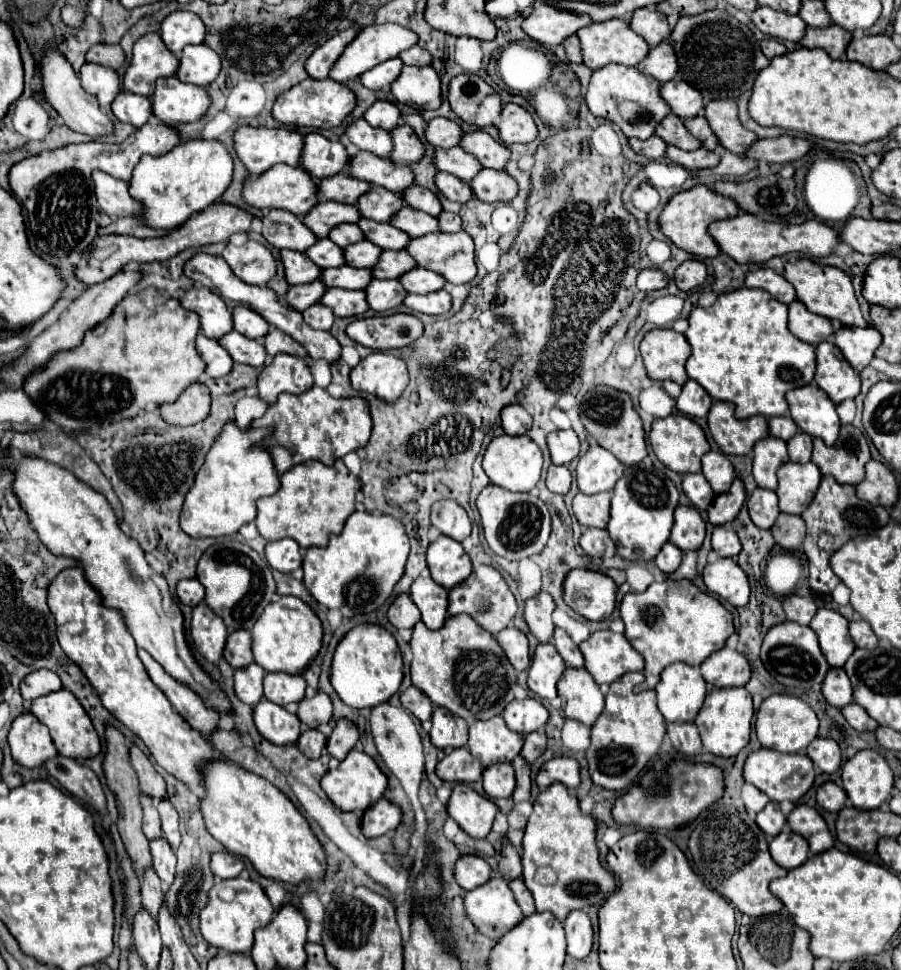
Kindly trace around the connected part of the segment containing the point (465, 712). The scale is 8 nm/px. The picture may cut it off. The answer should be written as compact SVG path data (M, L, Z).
M460 614L460 616L450 616L446 624L440 630L430 630L426 624L418 622L414 626L414 636L410 642L414 660L410 664L410 674L412 674L412 684L420 688L434 706L448 708L456 716L462 716L466 722L472 720L488 720L492 716L498 716L504 712L506 704L514 700L512 688L516 686L516 670L514 666L506 660L506 654L502 652L500 644L496 644L494 636L486 632L482 626L478 626L470 616Z

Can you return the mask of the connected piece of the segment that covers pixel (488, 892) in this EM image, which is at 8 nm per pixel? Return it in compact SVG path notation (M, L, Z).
M492 878L480 888L470 890L464 904L474 926L494 940L502 938L524 918L504 878Z

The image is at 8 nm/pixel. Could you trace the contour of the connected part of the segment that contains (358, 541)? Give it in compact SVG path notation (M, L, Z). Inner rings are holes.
M354 512L340 534L330 536L326 548L310 548L304 556L304 584L326 608L338 608L344 618L376 612L390 596L404 574L410 540L400 520Z

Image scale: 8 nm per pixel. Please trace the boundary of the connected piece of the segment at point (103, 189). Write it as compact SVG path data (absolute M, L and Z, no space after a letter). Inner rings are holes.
M96 170L92 174L92 180L94 180L94 194L96 194L96 200L98 200L98 206L108 216L112 216L112 214L132 216L134 212L140 210L138 200L134 200L128 194L126 182L112 178L110 174L100 172L100 170Z

